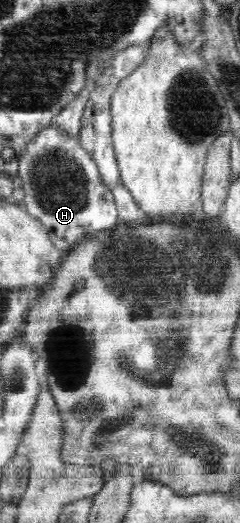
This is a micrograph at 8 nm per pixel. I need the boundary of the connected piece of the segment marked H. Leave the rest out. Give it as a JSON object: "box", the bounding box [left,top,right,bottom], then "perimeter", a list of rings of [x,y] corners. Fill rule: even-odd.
{"box":[17,125,118,253],"perimeter":[[[48,125],[22,150],[17,178],[18,186],[24,190],[20,204],[48,229],[49,238],[58,251],[66,253],[83,238],[118,225],[113,192],[100,181],[98,166],[86,154],[78,137],[67,137],[65,131]]]}

